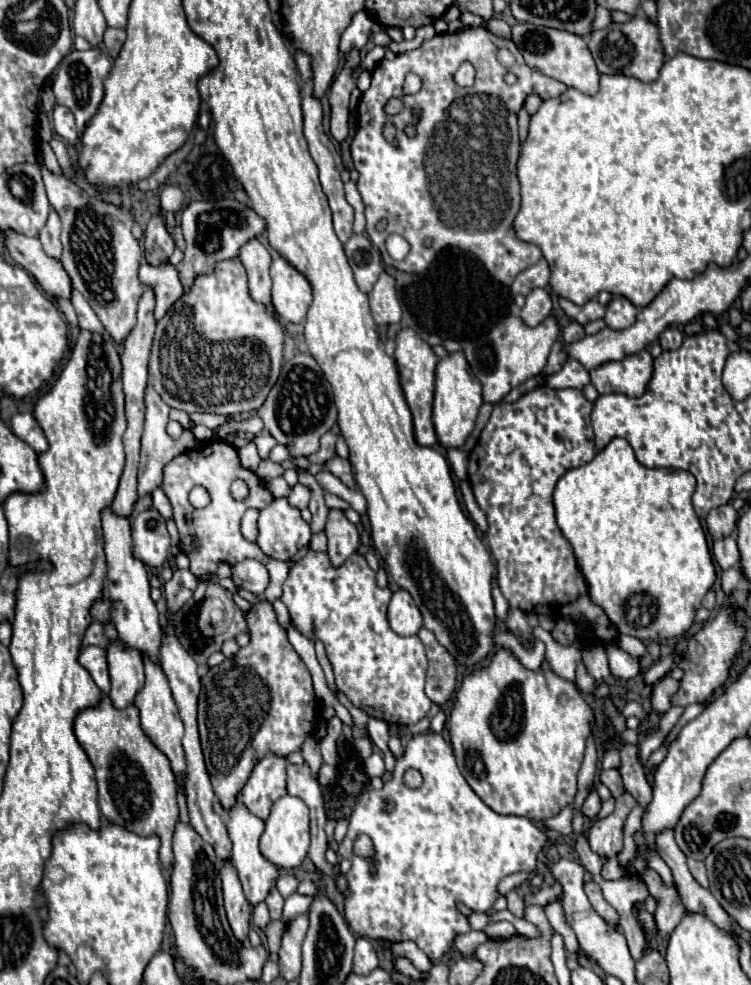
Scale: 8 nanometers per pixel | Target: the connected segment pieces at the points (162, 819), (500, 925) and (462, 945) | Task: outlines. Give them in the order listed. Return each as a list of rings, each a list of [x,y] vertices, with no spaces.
[[[103,696],[101,704],[83,710],[75,718],[75,736],[95,768],[103,818],[137,836],[157,834],[161,838],[163,868],[171,868],[171,840],[179,820],[175,776],[167,756],[157,750],[141,730],[137,708],[129,706],[125,710],[115,710],[109,696]]]
[[[499,920],[499,922],[489,922],[489,926],[483,928],[483,932],[493,938],[493,940],[499,940],[499,938],[511,938],[513,934],[517,934],[515,926],[505,922],[505,920]]]
[[[465,932],[465,934],[457,936],[455,948],[457,948],[463,956],[469,956],[469,954],[473,954],[473,950],[475,950],[481,942],[485,942],[485,940],[489,940],[489,938],[487,938],[483,932]]]

